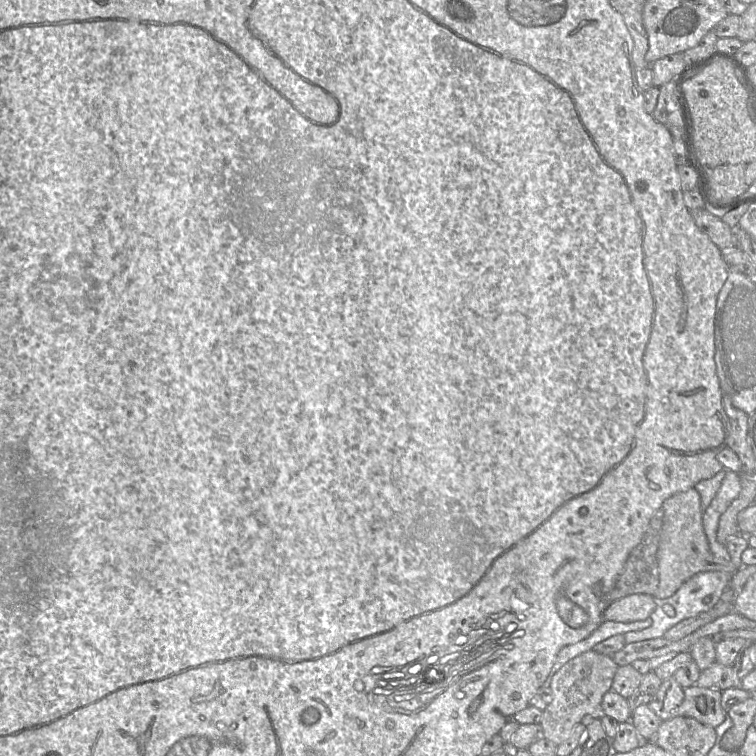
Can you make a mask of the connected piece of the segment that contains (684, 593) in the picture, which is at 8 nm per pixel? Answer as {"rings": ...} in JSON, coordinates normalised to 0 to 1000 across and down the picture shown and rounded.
{"rings":[[[952,755],[926,757],[909,767],[896,783],[880,792],[865,790],[868,804],[861,812],[861,828],[825,839],[828,852],[878,843],[880,837],[902,820],[919,816],[947,800],[964,778],[967,759]]]}

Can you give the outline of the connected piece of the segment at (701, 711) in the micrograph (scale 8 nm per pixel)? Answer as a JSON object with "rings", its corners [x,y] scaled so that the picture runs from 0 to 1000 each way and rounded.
{"rings":[[[917,906],[905,910],[905,925],[894,946],[914,948],[947,963],[958,955],[962,942],[954,934],[955,914]]]}

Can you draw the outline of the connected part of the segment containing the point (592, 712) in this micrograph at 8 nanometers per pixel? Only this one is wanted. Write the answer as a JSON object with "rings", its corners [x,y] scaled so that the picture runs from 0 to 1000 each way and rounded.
{"rings":[[[787,860],[776,861],[753,873],[730,897],[728,910],[731,914],[731,925],[718,939],[714,955],[720,975],[741,985],[754,975],[758,962],[769,956],[774,946],[790,951],[799,948],[798,921],[810,913],[817,882],[808,868],[795,866]]]}

